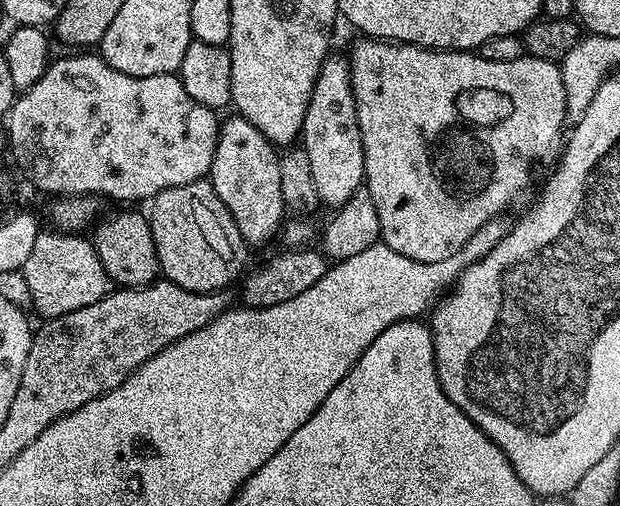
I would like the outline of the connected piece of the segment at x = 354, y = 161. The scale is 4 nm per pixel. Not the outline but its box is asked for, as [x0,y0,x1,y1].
[301,56,365,208]

